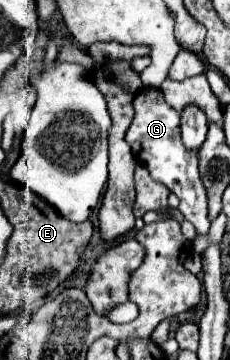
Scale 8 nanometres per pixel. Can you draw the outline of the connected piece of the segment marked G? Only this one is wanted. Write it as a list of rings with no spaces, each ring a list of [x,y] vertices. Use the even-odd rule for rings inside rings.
[[[141,89],[133,99],[133,107],[135,107],[135,117],[125,135],[125,141],[131,145],[133,155],[135,149],[141,149],[137,151],[135,159],[147,167],[149,175],[155,181],[165,183],[181,199],[179,211],[185,215],[187,221],[195,225],[197,237],[207,235],[211,227],[211,221],[207,217],[207,189],[199,179],[197,153],[189,153],[181,143],[179,113],[173,113],[173,109],[169,109],[159,89]],[[155,171],[171,171],[171,173],[155,173]]]

